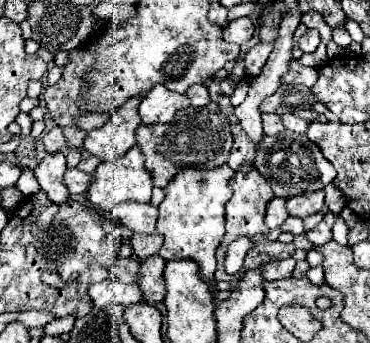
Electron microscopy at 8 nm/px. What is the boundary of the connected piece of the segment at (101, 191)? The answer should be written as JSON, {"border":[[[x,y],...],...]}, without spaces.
{"border":[[[132,147],[130,151],[126,151],[126,155],[122,159],[110,161],[110,163],[100,163],[94,173],[94,181],[92,181],[86,197],[90,199],[92,205],[96,205],[104,211],[112,211],[118,203],[124,203],[124,201],[148,203],[152,197],[152,179],[144,167],[144,159],[142,159],[140,149]]]}

